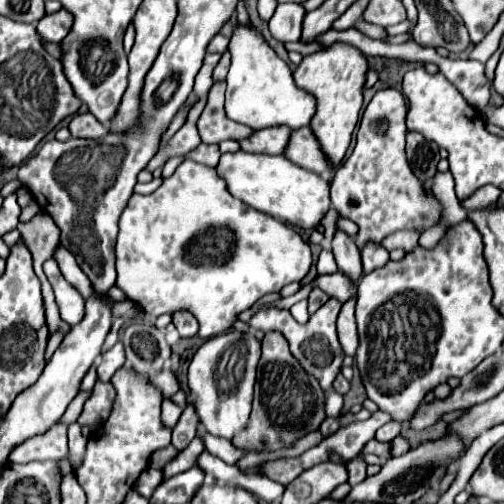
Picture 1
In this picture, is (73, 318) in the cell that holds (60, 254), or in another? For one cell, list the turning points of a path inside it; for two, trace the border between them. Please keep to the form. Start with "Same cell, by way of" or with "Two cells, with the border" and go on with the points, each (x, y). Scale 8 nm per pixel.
Two cells, with the border (53, 258), (56, 260), (66, 281), (74, 285), (85, 300)

